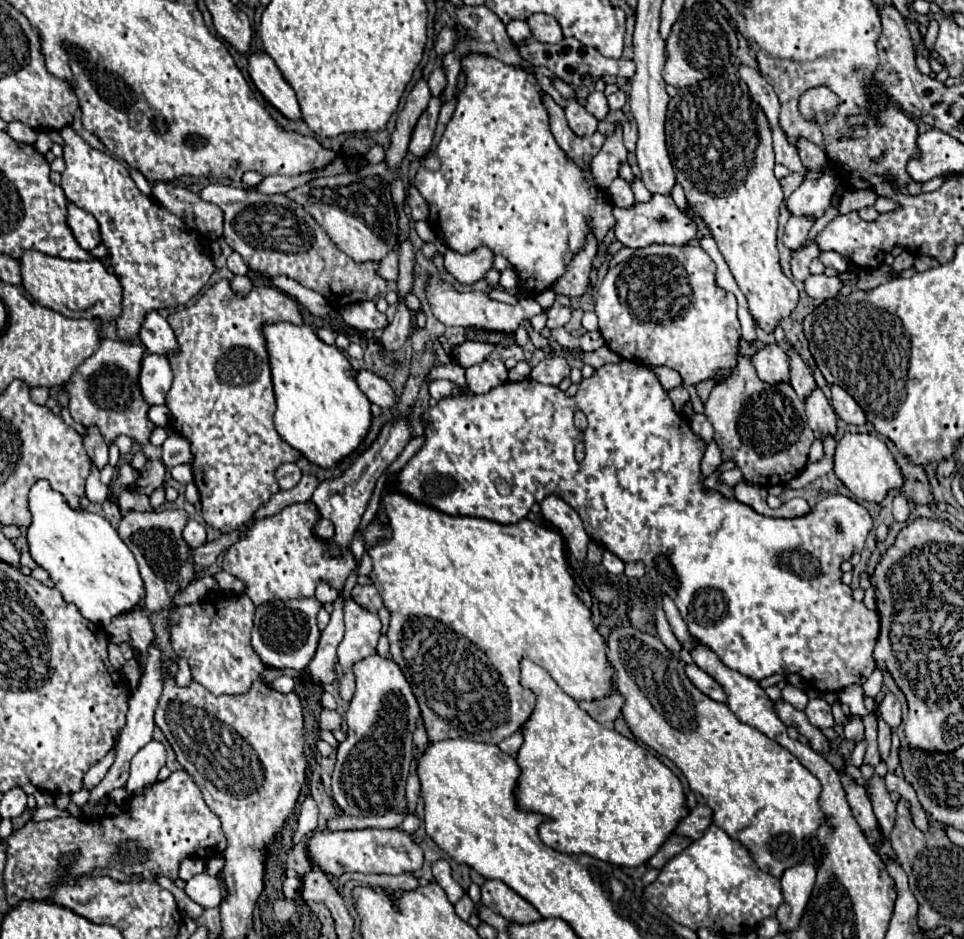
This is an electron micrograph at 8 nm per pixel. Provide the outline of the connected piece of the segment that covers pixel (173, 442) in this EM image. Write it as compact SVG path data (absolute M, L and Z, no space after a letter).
M169 435L163 443L163 463L165 467L177 467L183 463L191 463L191 445L183 435Z

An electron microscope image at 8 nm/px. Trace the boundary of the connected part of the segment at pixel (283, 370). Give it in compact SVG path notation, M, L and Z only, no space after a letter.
M279 323L265 327L275 385L275 429L295 451L321 469L337 467L371 429L371 401L355 383L355 369L335 347L325 345L309 325Z

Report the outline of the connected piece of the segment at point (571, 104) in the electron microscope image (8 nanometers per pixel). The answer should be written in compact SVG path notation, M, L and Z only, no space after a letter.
M567 99L565 115L567 115L569 127L577 135L591 135L597 131L597 119L585 107L581 107L575 99Z

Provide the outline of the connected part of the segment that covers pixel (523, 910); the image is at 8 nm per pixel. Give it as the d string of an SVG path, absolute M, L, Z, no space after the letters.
M487 879L481 885L481 903L489 911L493 911L513 923L535 923L541 919L537 909L531 903L527 903L523 897L519 897L503 881Z

